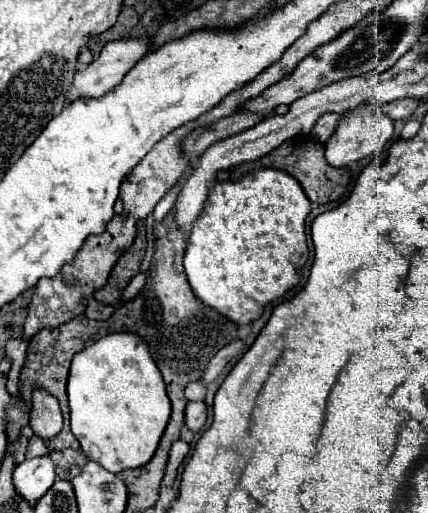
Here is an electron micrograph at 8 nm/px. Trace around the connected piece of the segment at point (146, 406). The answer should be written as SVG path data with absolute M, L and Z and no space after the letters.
M110 333L72 359L70 427L84 455L112 473L146 465L170 419L170 399L146 343L134 333Z

